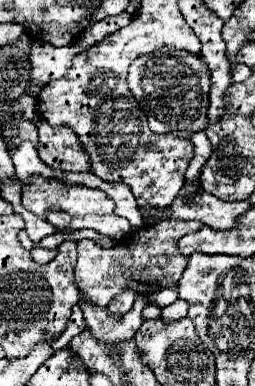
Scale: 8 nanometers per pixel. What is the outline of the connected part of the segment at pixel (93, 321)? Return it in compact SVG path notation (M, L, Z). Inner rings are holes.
M136 296L136 302L132 306L132 310L128 314L112 314L106 308L96 308L94 304L90 304L86 298L80 298L78 302L82 306L88 330L92 332L92 336L96 336L96 340L100 340L100 344L104 344L106 348L112 348L112 352L116 352L116 348L120 348L120 344L124 344L124 340L132 340L136 330L142 324L142 310L148 304L146 296Z

